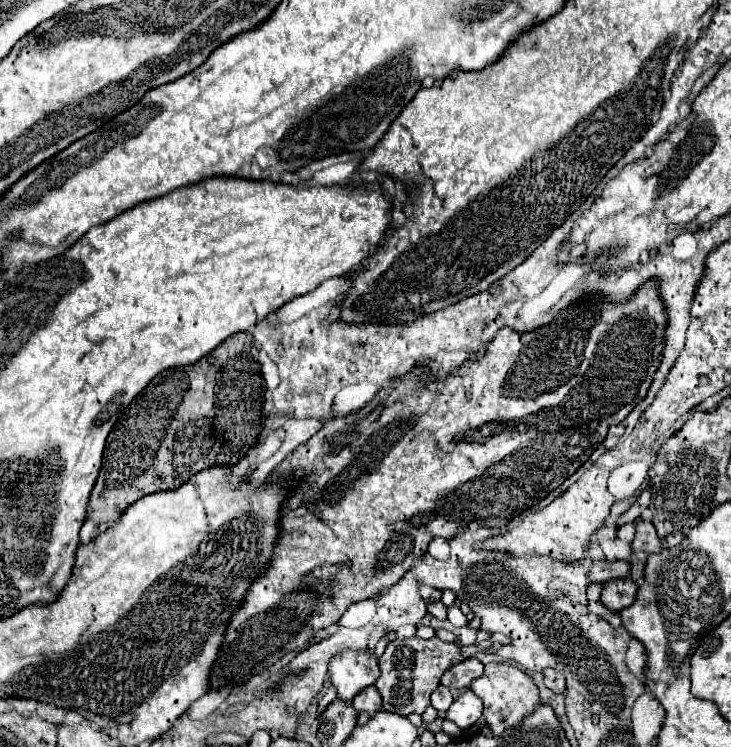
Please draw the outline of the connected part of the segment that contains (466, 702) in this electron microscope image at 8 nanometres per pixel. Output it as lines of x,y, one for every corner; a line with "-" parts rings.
467,690
451,704
451,708
447,710
447,720
455,722
459,728
465,730
475,726
475,722
481,718
481,710
483,710
481,698
473,690

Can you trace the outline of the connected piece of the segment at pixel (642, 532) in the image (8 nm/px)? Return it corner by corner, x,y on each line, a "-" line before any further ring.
641,520
637,524
631,548
633,548
633,554
629,558
629,564
631,564
629,578
639,580
639,578
643,578
643,568
645,568
647,556
661,550
661,540
659,540
659,536
655,532
655,526
651,522

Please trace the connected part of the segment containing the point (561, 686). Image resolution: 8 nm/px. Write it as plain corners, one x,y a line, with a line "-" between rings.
545,668
543,670
543,678
545,678
545,686
549,690
553,690
555,694
565,694
565,678
557,670

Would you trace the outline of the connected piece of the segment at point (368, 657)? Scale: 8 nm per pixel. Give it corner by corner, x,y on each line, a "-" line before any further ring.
341,650
329,660
329,676
331,682
337,686
337,698
345,702
353,702
357,692
371,686
379,678
379,672
379,660
371,650

